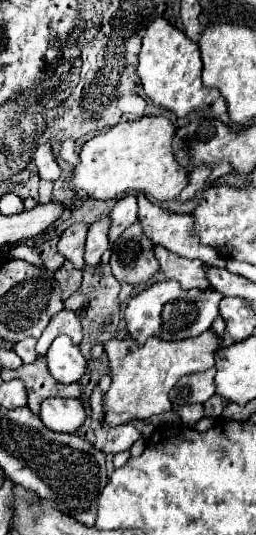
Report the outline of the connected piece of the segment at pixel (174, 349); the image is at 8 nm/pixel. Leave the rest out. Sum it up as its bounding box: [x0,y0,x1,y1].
[102,330,224,428]

